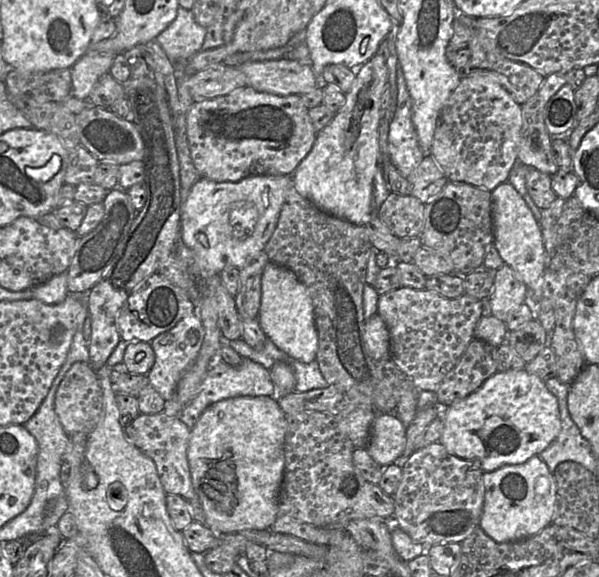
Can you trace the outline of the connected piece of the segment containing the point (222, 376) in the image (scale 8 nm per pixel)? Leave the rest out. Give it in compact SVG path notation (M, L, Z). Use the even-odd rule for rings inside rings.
M218 357L208 370L199 393L185 405L178 417L191 430L201 414L213 403L239 396L276 396L277 388L271 378L270 371L261 364L248 358L242 359L239 365L230 365Z

